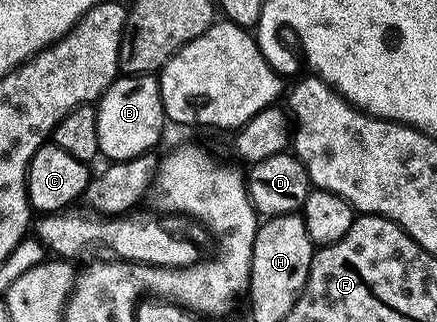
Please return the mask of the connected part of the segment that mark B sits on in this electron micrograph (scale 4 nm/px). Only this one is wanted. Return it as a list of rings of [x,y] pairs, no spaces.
[[[121,76],[104,93],[104,97],[98,103],[98,144],[101,155],[105,159],[108,157],[109,163],[133,162],[134,159],[141,158],[143,154],[152,154],[155,146],[160,142],[160,137],[164,134],[164,126],[166,127],[166,119],[159,77]]]

